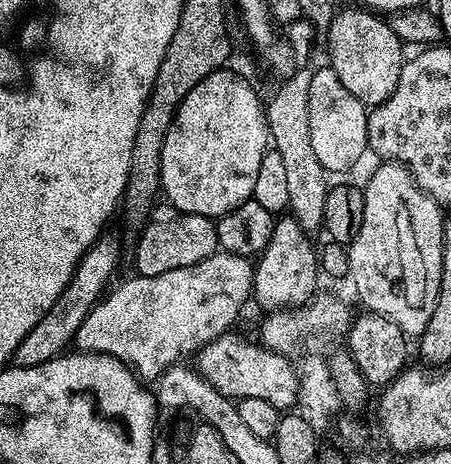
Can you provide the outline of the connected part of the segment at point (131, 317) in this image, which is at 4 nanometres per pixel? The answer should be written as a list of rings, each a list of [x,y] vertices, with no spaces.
[[[222,250],[181,270],[132,277],[124,284],[116,283],[95,305],[89,318],[81,322],[74,347],[117,358],[144,382],[158,381],[182,356],[194,357],[200,348],[222,336],[253,296],[252,261]]]

